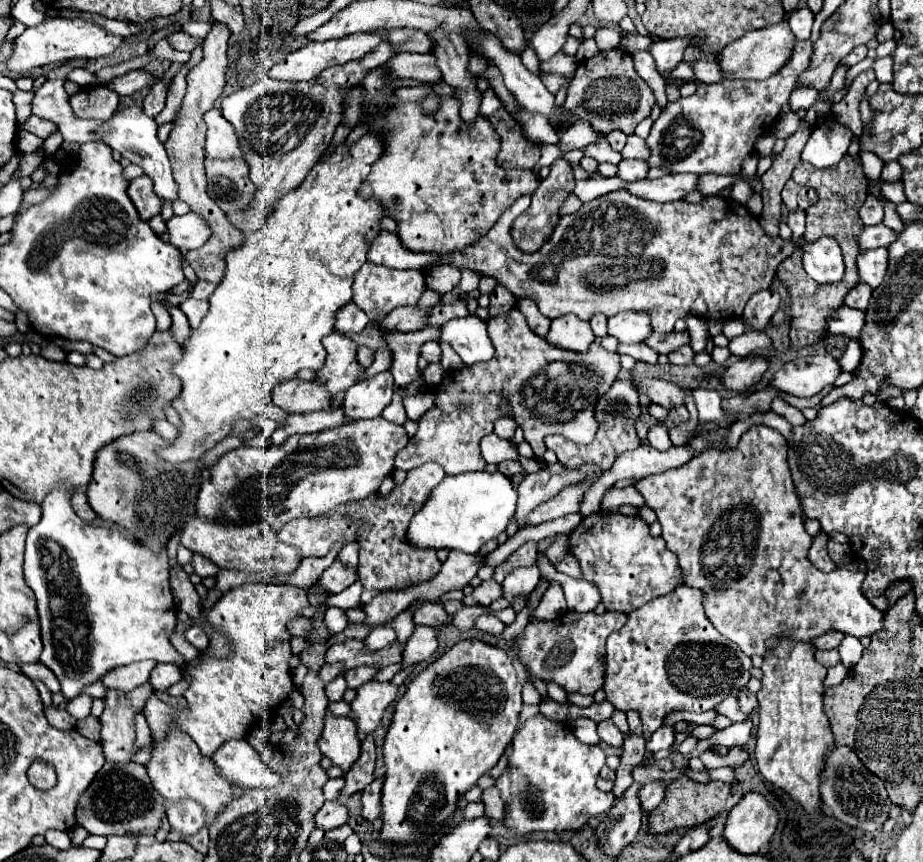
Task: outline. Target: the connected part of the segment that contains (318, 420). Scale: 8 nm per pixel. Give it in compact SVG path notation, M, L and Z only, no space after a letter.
M341 407L327 411L313 411L313 413L295 413L287 417L285 425L279 425L271 441L277 445L295 433L317 433L317 431L341 427L345 423L349 423L349 419L345 419L345 411L341 411Z

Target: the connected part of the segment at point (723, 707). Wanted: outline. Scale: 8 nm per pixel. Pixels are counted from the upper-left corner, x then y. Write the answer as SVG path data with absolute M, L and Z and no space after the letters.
M727 697L727 699L725 699L723 703L719 703L715 709L717 709L721 715L729 717L733 723L739 723L739 721L747 719L747 715L741 713L741 709L739 709L739 705L737 705L737 697Z

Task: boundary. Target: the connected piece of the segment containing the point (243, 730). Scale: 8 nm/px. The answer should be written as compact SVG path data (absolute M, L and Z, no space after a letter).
M245 583L223 593L207 617L231 639L233 657L209 659L205 661L205 671L201 659L187 663L191 685L185 691L185 709L169 705L157 695L147 701L143 715L147 717L153 739L165 739L167 729L175 727L197 743L203 757L213 757L213 751L229 739L245 739L260 713L278 708L293 691L289 670L291 633L287 623L301 617L299 611L305 607L309 607L307 591L289 584Z

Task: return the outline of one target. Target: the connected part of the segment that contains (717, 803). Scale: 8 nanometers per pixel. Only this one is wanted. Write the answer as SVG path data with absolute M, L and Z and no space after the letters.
M679 777L673 783L669 783L663 803L657 805L653 809L653 813L649 813L649 831L651 833L667 833L673 827L693 827L711 817L717 817L725 809L725 801L727 801L729 793L731 793L731 785L727 785L723 781L699 783L689 777Z

